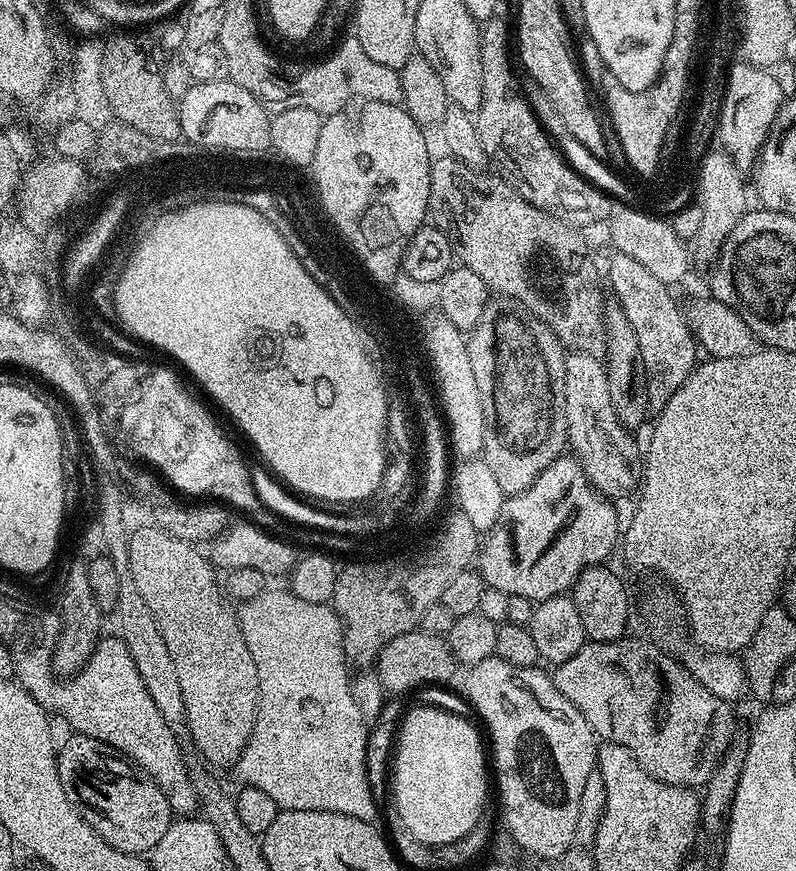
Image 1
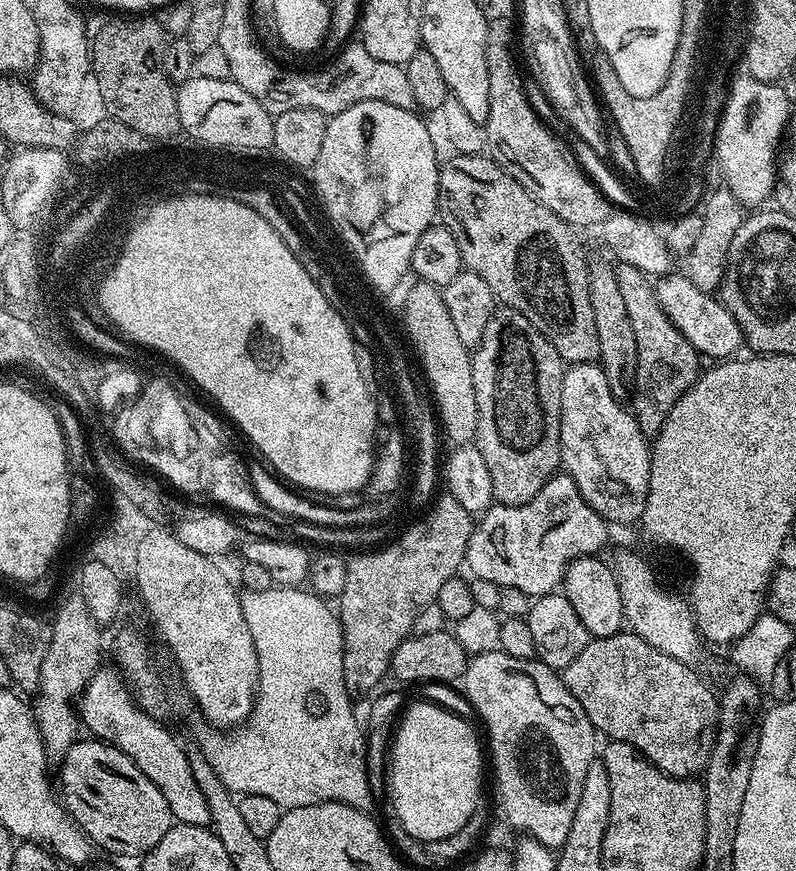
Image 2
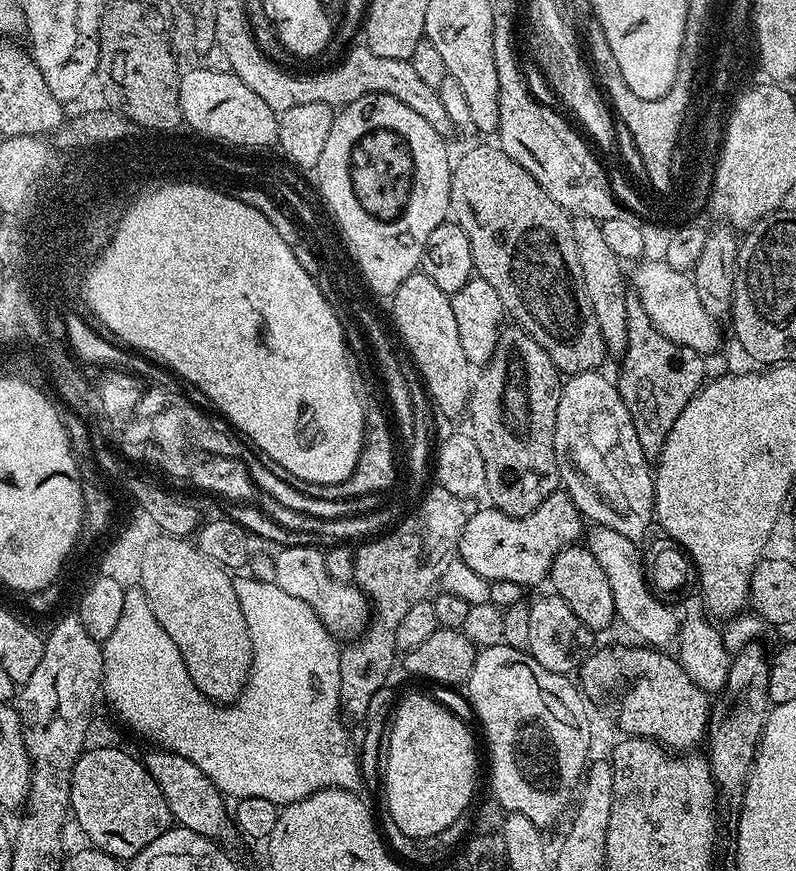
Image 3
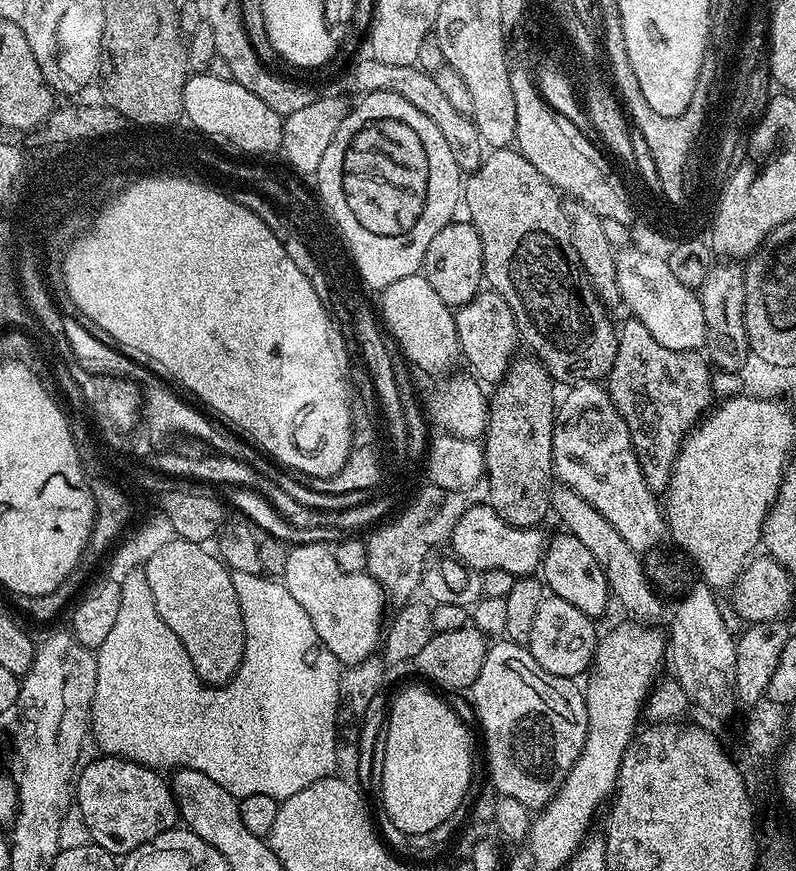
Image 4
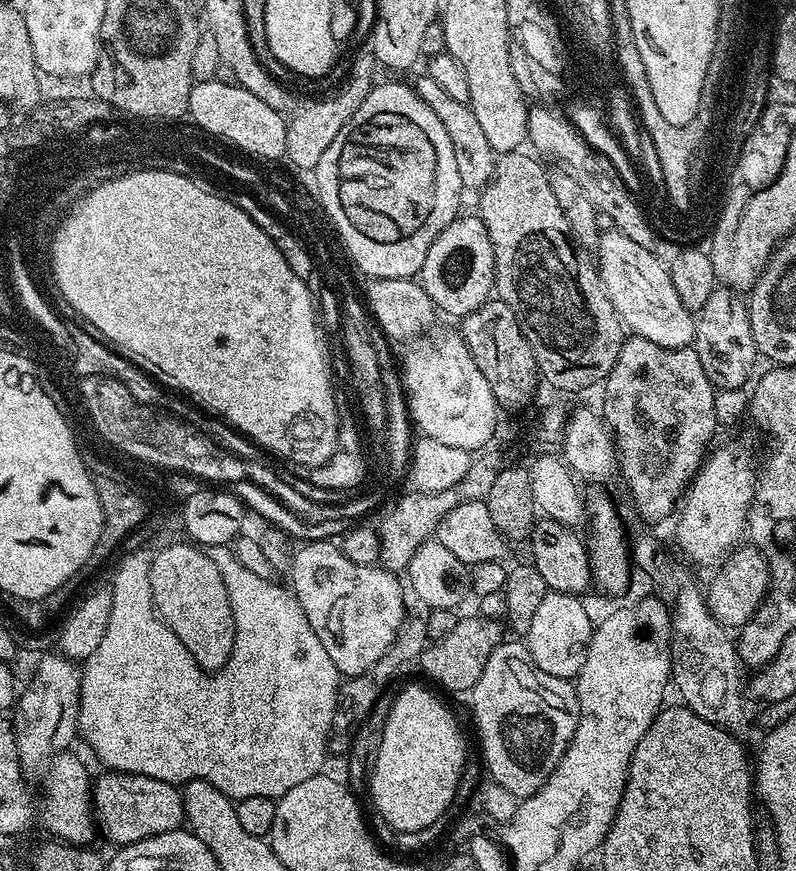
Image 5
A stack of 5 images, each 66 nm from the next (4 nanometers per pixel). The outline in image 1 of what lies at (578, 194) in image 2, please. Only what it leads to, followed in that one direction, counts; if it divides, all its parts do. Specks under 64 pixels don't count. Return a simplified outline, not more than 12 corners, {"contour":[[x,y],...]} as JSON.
{"contour":[[510,10],[483,21],[482,150],[526,202],[604,224],[512,69]]}

